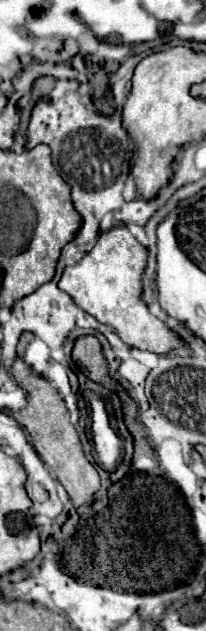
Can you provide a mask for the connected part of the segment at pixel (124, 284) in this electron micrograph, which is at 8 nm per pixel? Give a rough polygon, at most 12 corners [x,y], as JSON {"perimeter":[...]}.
{"perimeter":[[101,234],[59,288],[139,350],[187,342],[143,302],[147,250]]}

